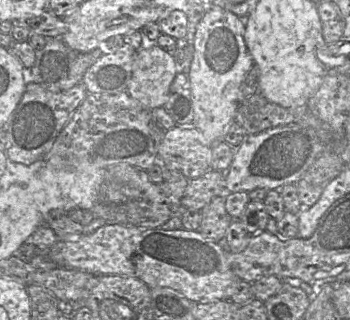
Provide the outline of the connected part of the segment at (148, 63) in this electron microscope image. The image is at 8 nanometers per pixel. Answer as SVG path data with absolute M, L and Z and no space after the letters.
M157 44L147 49L140 48L128 92L144 108L153 111L167 102L176 74L176 61L167 51Z

